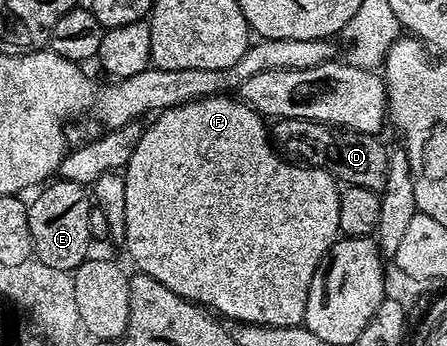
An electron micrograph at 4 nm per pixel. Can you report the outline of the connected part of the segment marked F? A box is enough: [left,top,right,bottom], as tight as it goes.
[124,95,340,328]

